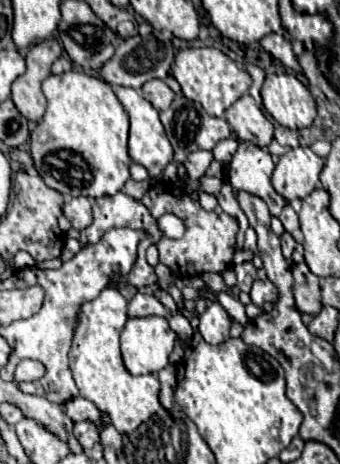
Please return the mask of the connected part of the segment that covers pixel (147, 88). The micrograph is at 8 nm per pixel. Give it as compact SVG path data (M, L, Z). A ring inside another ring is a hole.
M152 79L152 81L144 83L142 85L142 95L156 109L168 109L170 103L172 103L172 99L174 99L174 91L162 79Z

